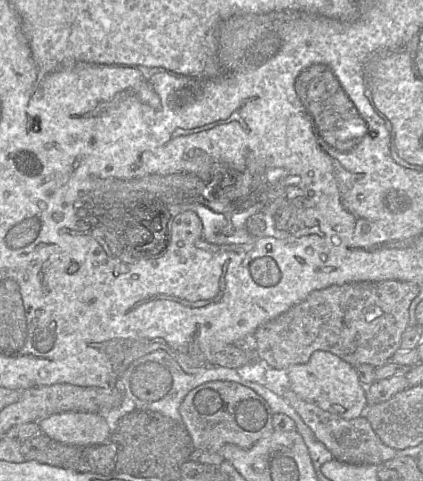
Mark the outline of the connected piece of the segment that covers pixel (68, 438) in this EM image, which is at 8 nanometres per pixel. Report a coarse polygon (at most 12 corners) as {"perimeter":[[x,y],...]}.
{"perimeter":[[63,412],[39,422],[61,443],[107,442],[111,424],[98,413]]}

